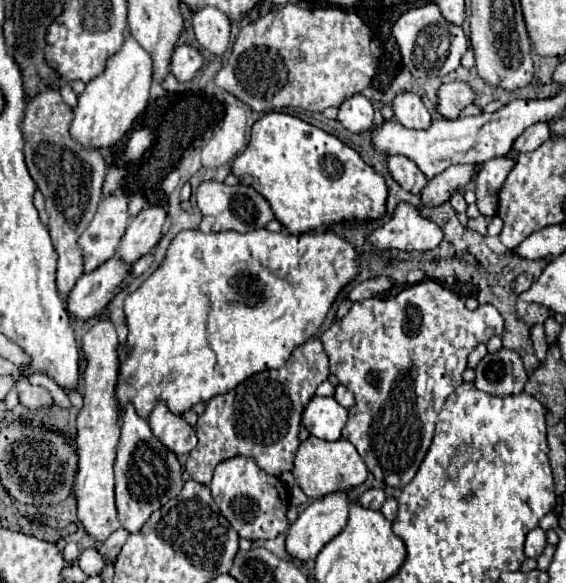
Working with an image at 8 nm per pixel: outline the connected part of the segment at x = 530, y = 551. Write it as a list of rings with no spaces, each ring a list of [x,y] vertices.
[[[533,528],[529,534],[527,534],[527,540],[525,540],[525,556],[529,558],[539,558],[543,548],[545,548],[547,540],[545,540],[545,530],[543,528]]]

